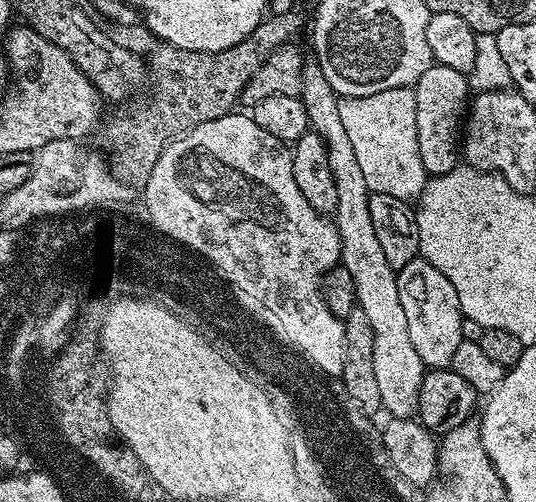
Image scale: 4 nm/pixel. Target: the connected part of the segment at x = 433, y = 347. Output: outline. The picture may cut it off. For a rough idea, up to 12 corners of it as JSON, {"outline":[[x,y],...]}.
{"outline":[[419,256],[396,271],[425,368],[463,342],[454,284]]}

